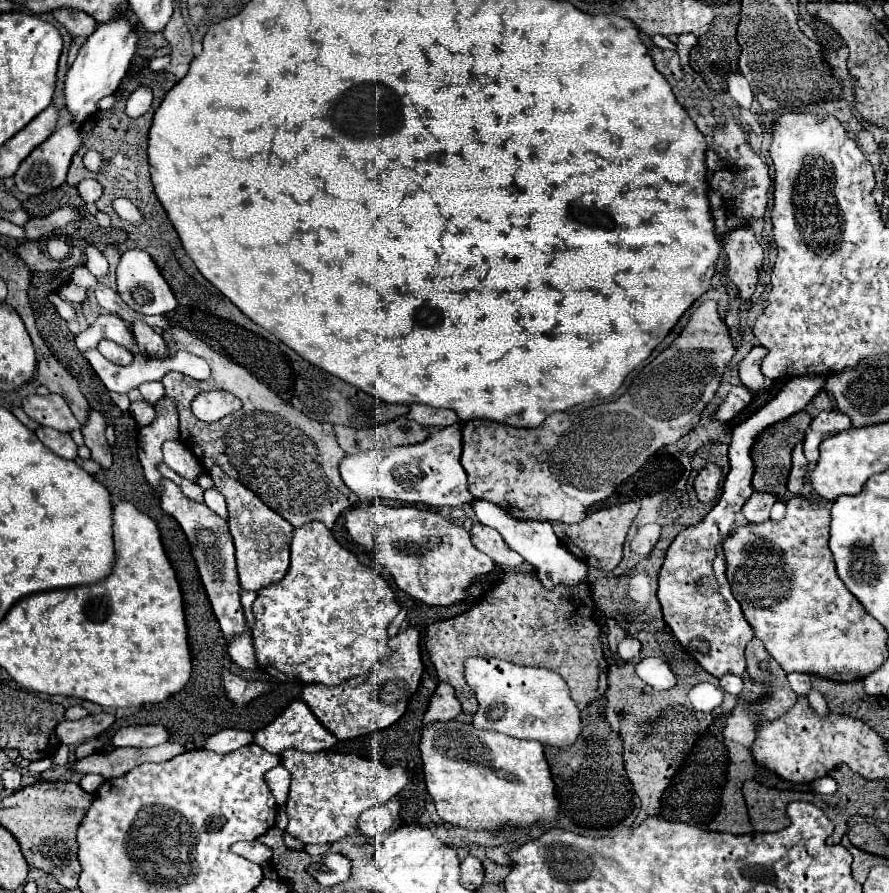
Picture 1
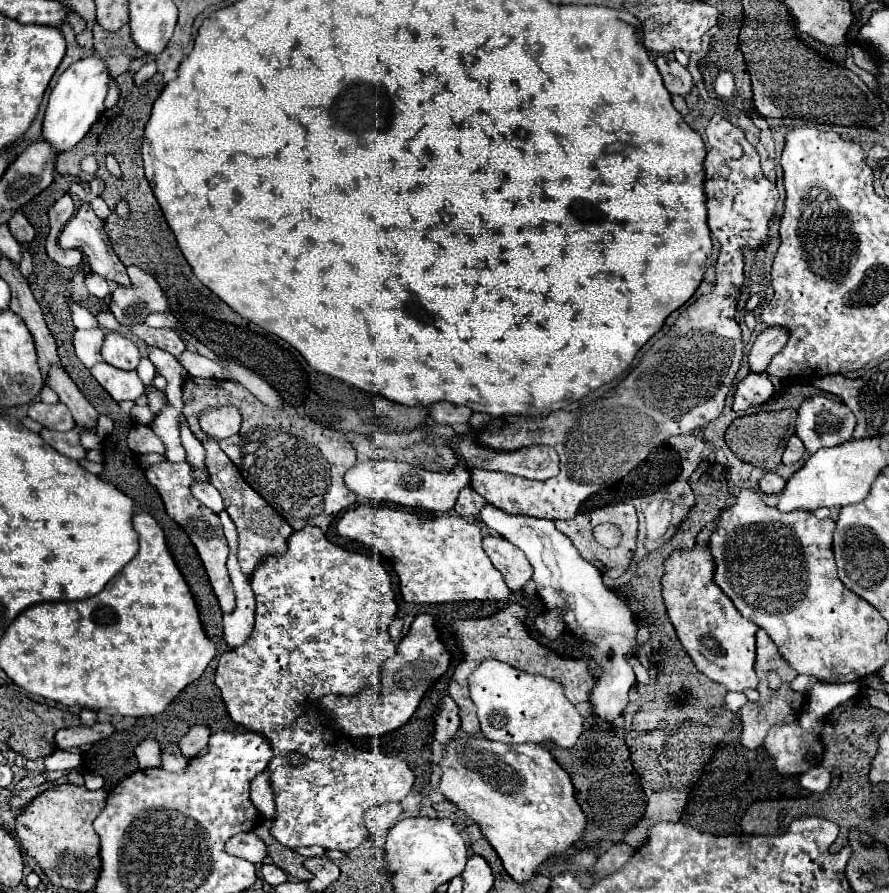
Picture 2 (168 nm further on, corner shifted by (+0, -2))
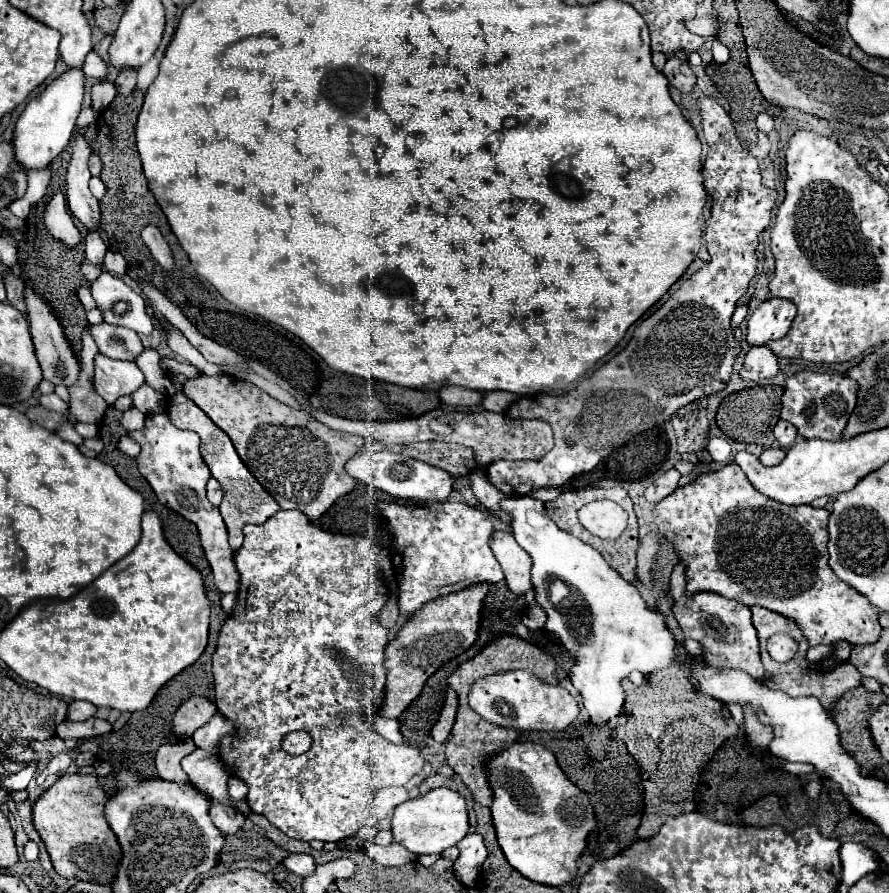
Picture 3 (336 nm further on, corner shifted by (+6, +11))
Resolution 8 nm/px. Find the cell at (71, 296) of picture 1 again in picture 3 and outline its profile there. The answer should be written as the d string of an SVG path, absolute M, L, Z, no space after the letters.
M87 232L85 236L85 258L91 262L91 264L97 264L101 266L103 264L103 256L107 252L107 246L103 242L103 238L99 236L99 232Z

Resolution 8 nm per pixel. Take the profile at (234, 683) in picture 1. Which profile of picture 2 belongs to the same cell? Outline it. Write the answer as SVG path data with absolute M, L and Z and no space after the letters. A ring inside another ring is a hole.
M303 527L301 531L295 531L289 537L287 547L287 555L269 557L255 567L251 575L251 589L257 599L253 635L245 645L219 657L215 685L221 691L231 719L265 735L271 743L273 761L267 769L271 771L277 805L271 835L289 849L319 845L323 849L351 851L368 838L385 837L401 819L401 805L389 801L401 801L411 791L415 775L401 759L387 759L377 749L353 747L349 737L331 727L331 723L319 713L317 699L329 693L359 693L365 679L379 675L383 663L397 653L397 647L387 633L387 627L397 613L395 595L389 573L379 561L329 543L319 527ZM291 753L301 755L299 765L291 763Z

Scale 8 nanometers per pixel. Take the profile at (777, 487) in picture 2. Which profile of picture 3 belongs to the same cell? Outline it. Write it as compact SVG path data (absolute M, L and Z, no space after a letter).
M771 446L771 448L765 448L759 456L759 460L765 464L765 466L775 466L779 464L781 460L785 458L785 450L781 450L781 446Z

